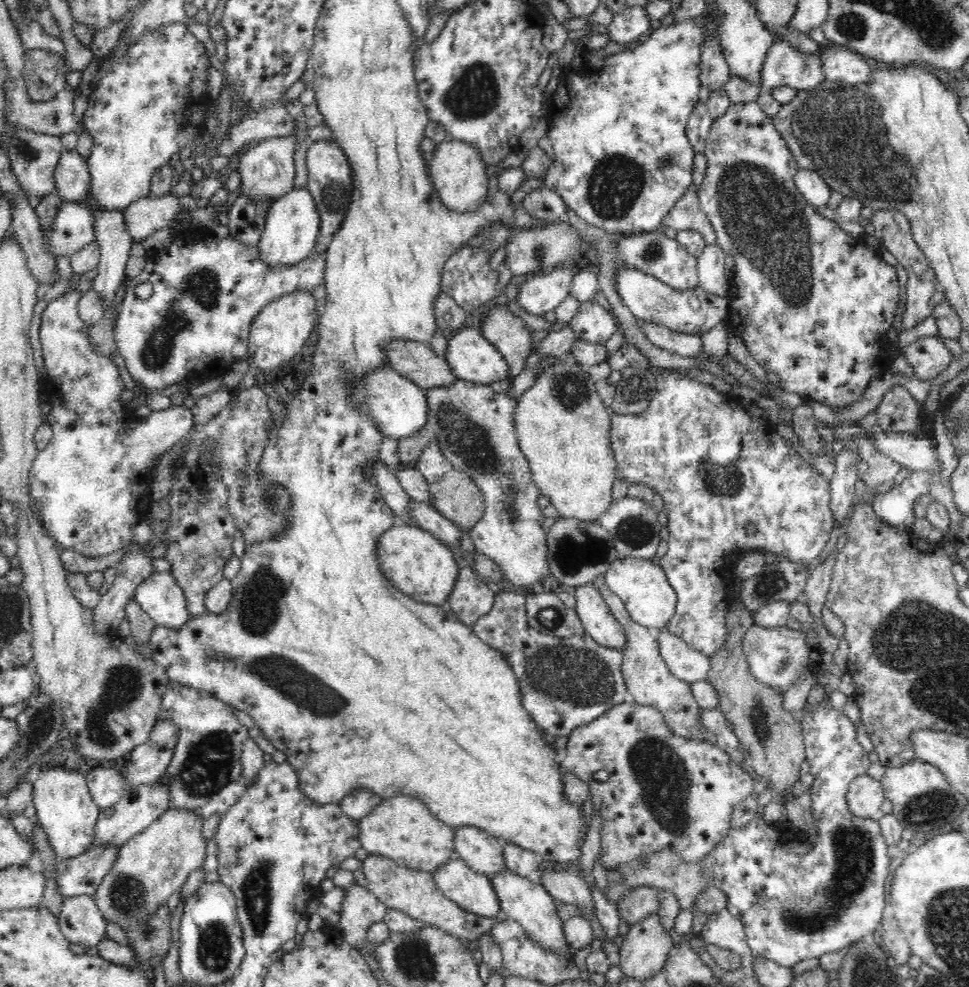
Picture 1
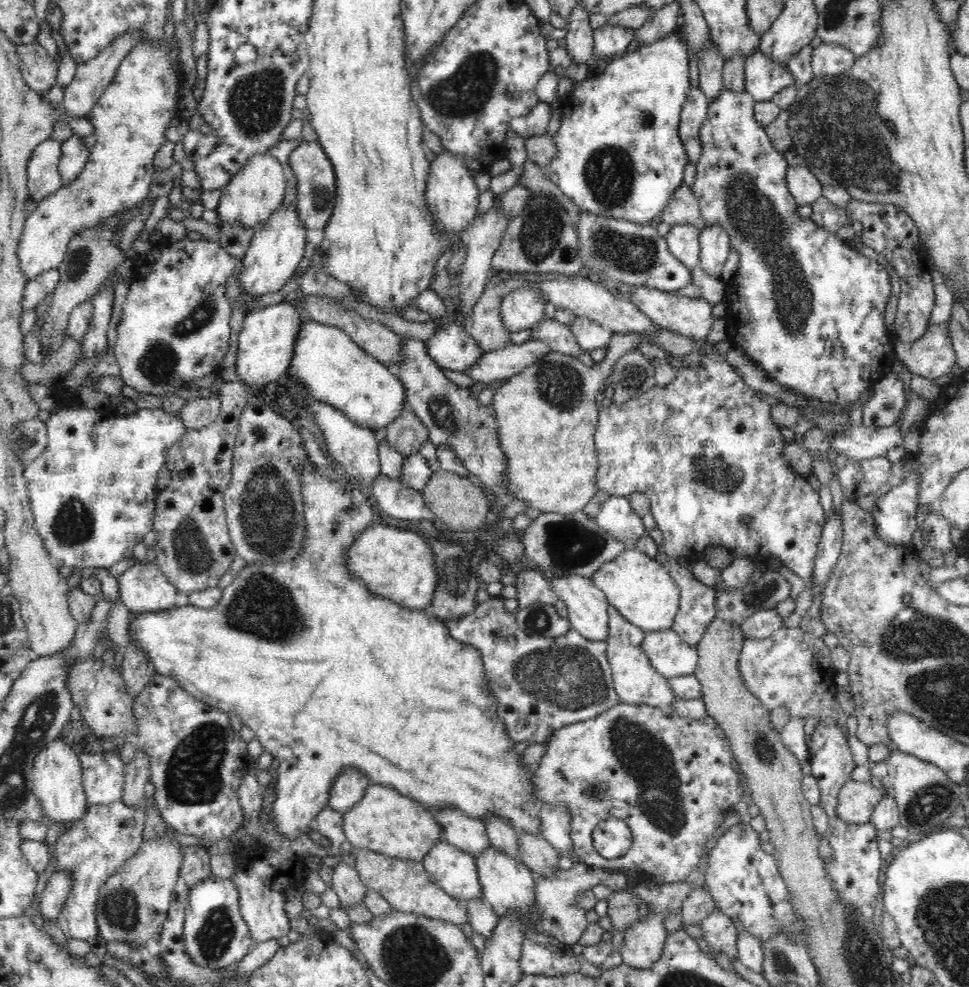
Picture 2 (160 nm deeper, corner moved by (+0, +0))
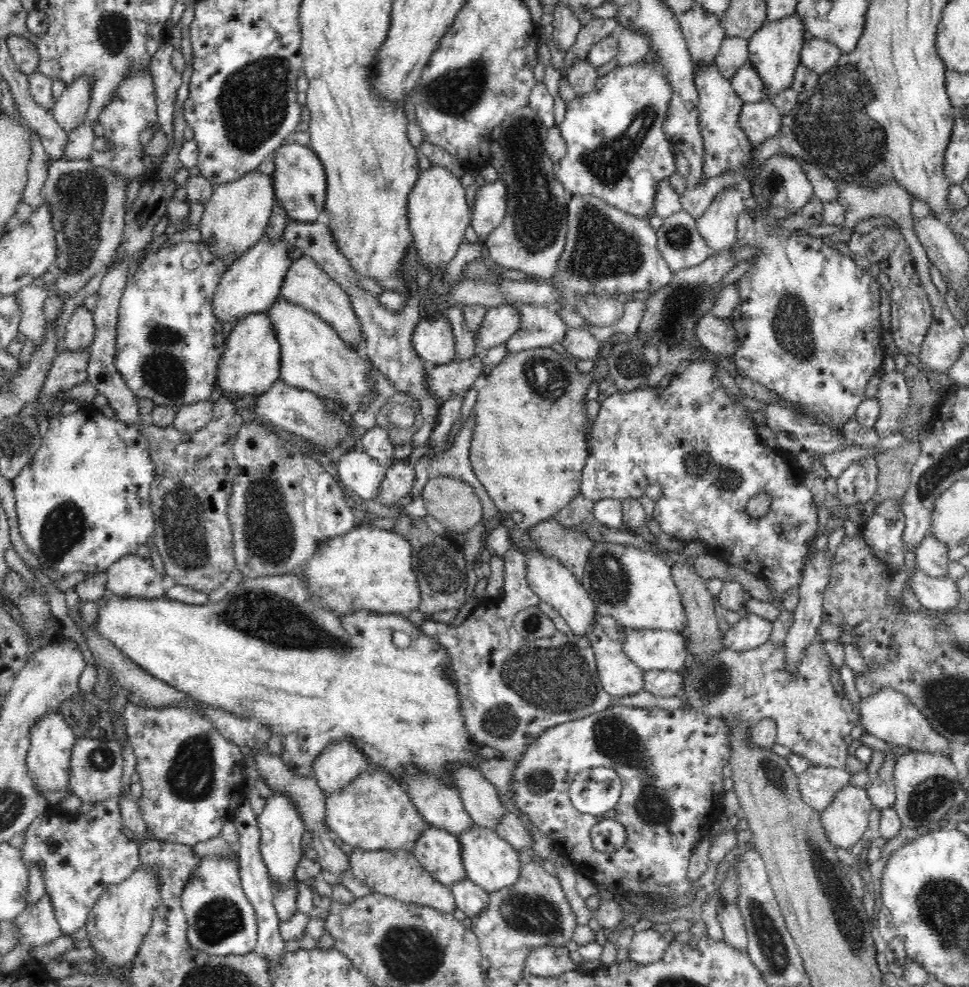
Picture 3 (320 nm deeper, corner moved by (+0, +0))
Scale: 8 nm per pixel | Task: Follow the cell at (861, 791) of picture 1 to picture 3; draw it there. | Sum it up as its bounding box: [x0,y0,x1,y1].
[821,786,873,849]

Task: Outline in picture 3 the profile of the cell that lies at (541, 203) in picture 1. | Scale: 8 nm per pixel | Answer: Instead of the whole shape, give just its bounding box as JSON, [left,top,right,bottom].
[471,178,508,236]

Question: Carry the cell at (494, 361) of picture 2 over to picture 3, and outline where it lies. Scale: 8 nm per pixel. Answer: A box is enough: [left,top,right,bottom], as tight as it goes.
[425,355,487,403]

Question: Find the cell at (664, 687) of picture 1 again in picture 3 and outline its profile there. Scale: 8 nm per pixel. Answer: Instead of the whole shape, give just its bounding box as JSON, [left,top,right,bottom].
[585,621,644,698]

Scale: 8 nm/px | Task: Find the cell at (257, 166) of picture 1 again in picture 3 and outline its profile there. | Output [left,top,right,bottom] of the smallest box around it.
[199,170,275,261]

